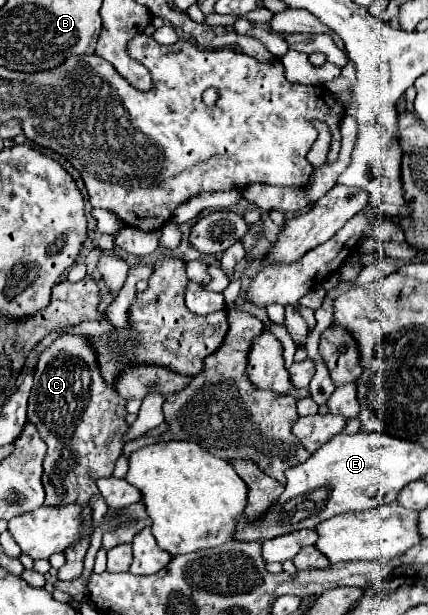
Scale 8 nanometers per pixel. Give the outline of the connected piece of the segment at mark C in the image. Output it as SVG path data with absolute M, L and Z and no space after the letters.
M62 335L50 347L42 351L36 365L34 375L34 389L30 391L28 399L28 421L32 421L40 433L40 437L48 445L48 453L44 459L44 491L46 499L44 505L82 505L82 517L86 521L92 519L90 499L98 493L96 481L100 477L112 475L114 463L122 455L126 445L124 435L128 431L126 425L126 399L118 397L106 381L102 381L98 359L94 349L90 349L90 339L86 335Z

